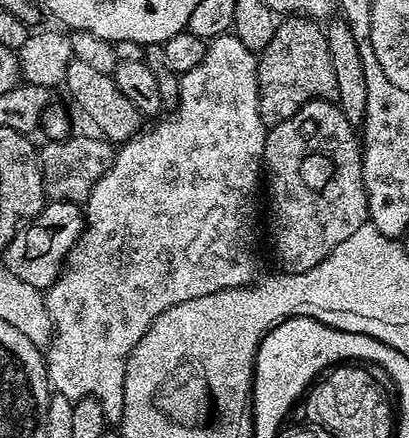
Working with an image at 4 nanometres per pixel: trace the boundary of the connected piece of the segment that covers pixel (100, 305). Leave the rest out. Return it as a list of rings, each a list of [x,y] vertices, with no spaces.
[[[233,33],[218,35],[205,44],[199,64],[191,71],[180,75],[178,108],[169,117],[166,117],[168,119],[163,118],[158,121],[163,121],[163,123],[156,124],[150,132],[147,130],[145,133],[139,133],[117,148],[114,163],[104,173],[100,181],[97,181],[91,195],[84,202],[85,226],[82,228],[82,235],[78,238],[78,243],[66,256],[58,280],[45,292],[46,308],[50,314],[50,320],[54,323],[52,346],[44,355],[46,377],[50,380],[50,386],[57,394],[68,397],[72,401],[87,398],[98,399],[107,420],[121,420],[126,358],[129,357],[130,350],[136,345],[136,341],[140,341],[140,337],[152,325],[155,317],[184,301],[204,297],[205,294],[212,294],[216,291],[228,290],[230,287],[242,287],[255,278],[254,230],[258,227],[258,203],[254,200],[254,194],[258,191],[258,179],[260,183],[264,175],[262,154],[268,130],[258,108],[258,60],[259,56],[250,51],[248,45],[244,45],[244,41],[240,41]]]

